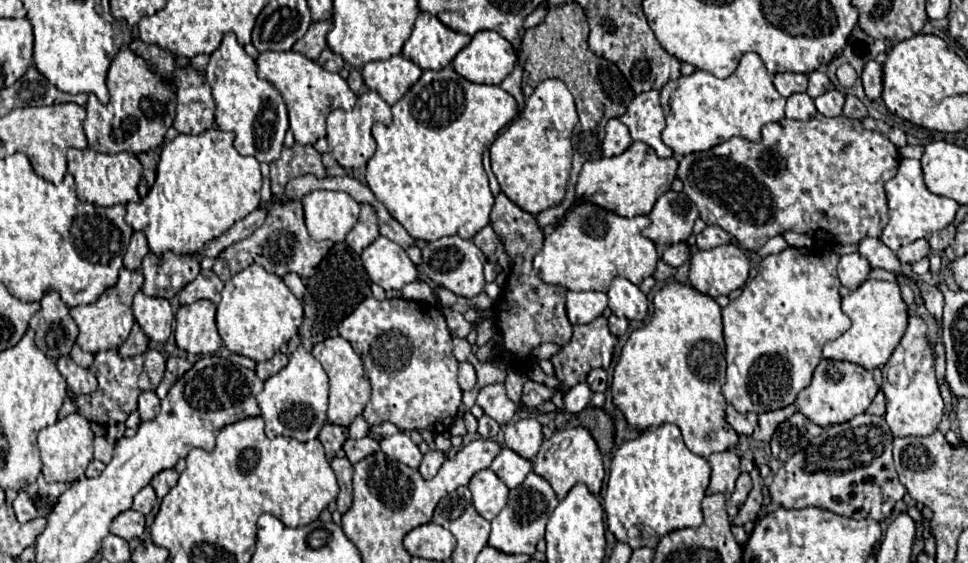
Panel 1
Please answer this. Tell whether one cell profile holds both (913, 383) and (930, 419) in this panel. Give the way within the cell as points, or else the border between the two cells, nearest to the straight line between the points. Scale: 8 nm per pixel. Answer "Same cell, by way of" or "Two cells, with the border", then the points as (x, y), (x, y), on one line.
Same cell, by way of (916, 401)

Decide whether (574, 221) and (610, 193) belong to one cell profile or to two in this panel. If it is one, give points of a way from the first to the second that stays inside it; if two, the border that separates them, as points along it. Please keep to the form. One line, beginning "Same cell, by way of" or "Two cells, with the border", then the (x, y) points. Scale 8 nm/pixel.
Two cells, with the border (576, 201), (591, 201), (622, 217), (633, 218), (648, 215)

